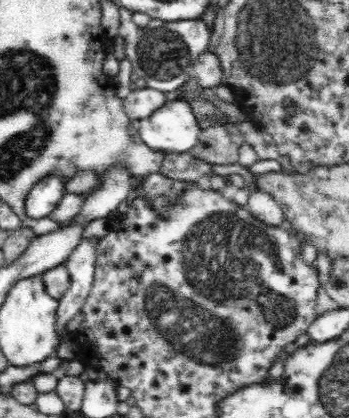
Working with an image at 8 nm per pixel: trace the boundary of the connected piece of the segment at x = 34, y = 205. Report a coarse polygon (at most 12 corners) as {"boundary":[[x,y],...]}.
{"boundary":[[47,174],[29,191],[28,218],[45,218],[66,193],[69,177]]}

